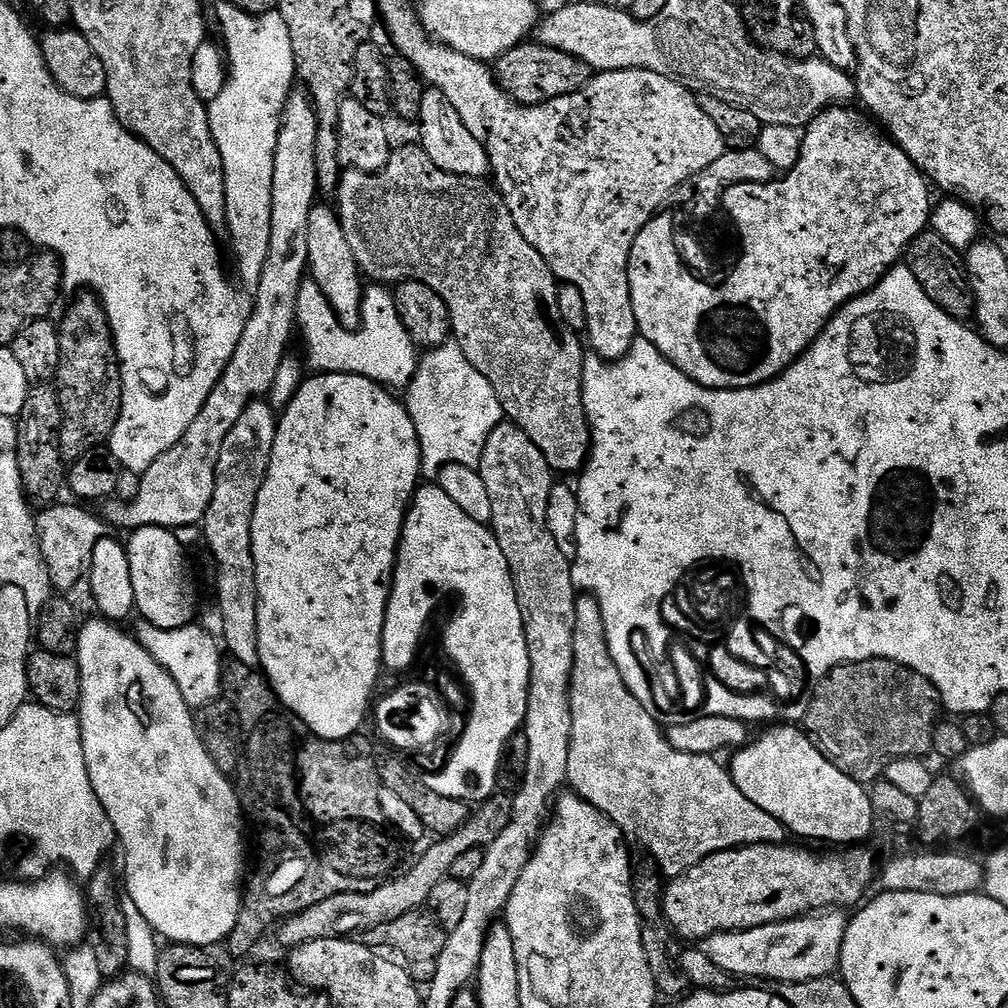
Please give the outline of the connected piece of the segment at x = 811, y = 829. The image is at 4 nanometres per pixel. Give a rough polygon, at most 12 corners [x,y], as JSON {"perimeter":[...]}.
{"perimeter":[[784,722],[730,763],[793,837],[860,846],[869,789]]}

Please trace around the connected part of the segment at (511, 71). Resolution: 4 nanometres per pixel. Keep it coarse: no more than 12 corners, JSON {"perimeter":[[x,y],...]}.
{"perimeter":[[525,42],[494,62],[505,94],[545,104],[582,90],[594,69]]}

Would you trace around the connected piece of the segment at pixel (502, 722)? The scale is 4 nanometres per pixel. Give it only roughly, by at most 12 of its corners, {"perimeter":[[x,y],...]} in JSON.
{"perimeter":[[439,483],[412,495],[380,651],[407,673],[436,607],[476,720],[446,798],[497,791],[530,654],[506,554]]}

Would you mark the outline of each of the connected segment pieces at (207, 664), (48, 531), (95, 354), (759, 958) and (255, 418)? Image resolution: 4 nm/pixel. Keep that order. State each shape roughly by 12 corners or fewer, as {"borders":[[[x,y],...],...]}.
{"borders":[[[198,624],[136,640],[178,682],[189,708],[221,697],[224,658]],[[57,502],[36,516],[53,589],[68,594],[105,539],[99,515]],[[81,291],[58,324],[65,462],[107,445],[122,410],[104,304]],[[821,910],[715,932],[698,946],[731,976],[831,977],[849,917]],[[246,406],[202,521],[222,644],[260,662],[252,519],[277,413]]]}

